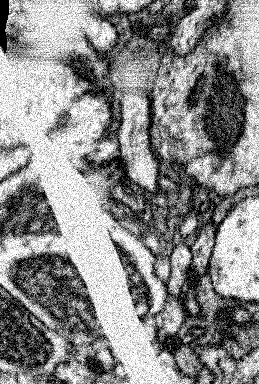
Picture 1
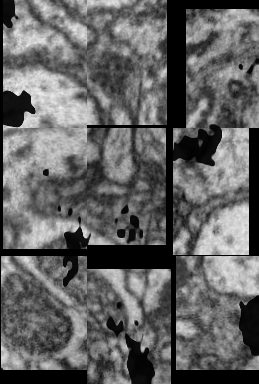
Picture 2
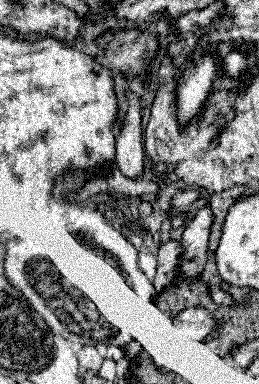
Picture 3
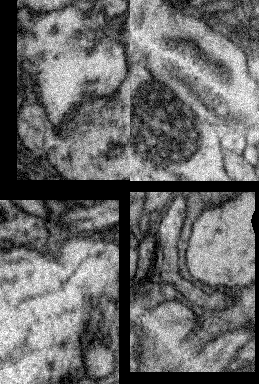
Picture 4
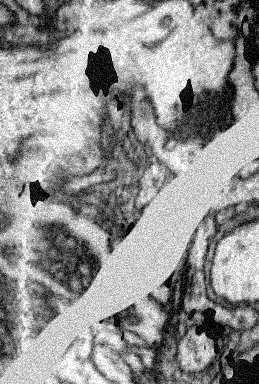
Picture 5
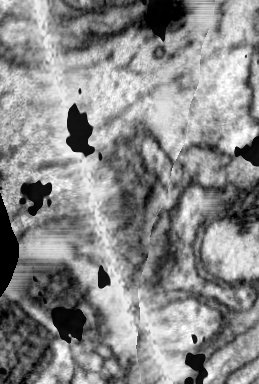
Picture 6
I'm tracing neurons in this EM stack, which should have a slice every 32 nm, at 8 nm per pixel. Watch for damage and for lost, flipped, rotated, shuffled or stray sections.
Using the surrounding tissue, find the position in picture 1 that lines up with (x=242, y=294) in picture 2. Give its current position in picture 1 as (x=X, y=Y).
(x=246, y=294)

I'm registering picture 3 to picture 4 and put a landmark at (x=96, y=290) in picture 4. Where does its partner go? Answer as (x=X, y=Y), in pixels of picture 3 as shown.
(x=130, y=79)

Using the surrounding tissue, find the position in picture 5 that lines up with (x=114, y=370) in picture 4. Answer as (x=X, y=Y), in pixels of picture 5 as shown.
(x=125, y=153)

